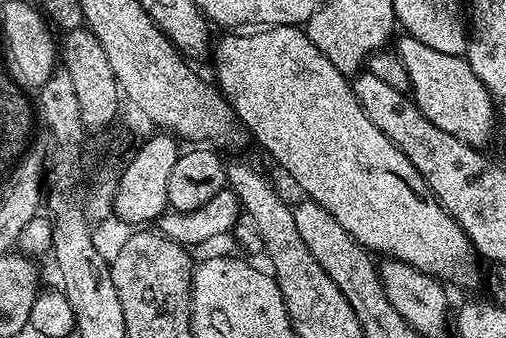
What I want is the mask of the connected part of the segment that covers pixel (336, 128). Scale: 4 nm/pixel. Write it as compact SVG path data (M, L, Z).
M274 25L260 27L252 32L228 31L223 35L225 37L221 41L219 38L214 45L214 57L216 53L217 61L216 77L214 76L215 84L224 94L228 104L232 106L237 121L250 134L251 140L253 137L296 180L296 185L304 192L301 194L305 198L326 207L326 211L330 211L330 215L334 215L334 219L338 219L338 223L342 223L342 227L346 227L346 231L350 231L350 235L354 235L356 242L373 254L384 253L380 255L397 257L398 260L410 263L414 267L418 267L418 271L428 273L431 277L435 277L444 283L449 283L448 281L453 281L456 285L472 285L475 283L476 265L472 262L474 248L472 241L466 235L466 231L433 195L426 179L422 179L418 167L414 167L414 163L410 163L410 159L406 159L406 155L402 155L400 148L389 137L382 135L382 131L378 131L378 127L374 127L374 123L370 123L362 103L356 98L353 82L349 80L345 73L338 71L338 67L334 67L334 63L330 63L330 59L326 59L326 55L322 55L322 51L318 51L318 47L314 47L314 43L308 38L307 32L303 28L294 25Z

